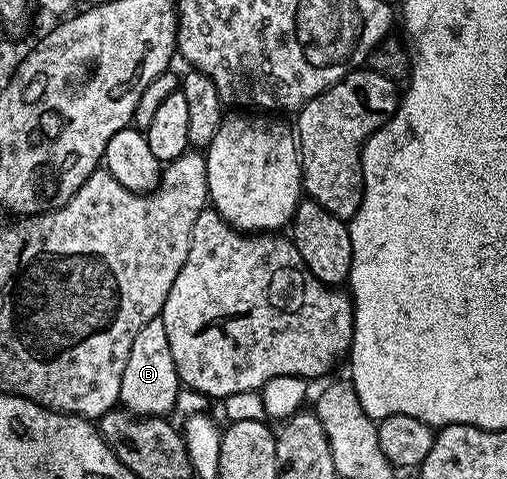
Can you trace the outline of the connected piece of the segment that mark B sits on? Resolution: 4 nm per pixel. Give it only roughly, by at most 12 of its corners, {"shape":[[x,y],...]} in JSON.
{"shape":[[163,319],[134,334],[120,404],[167,417],[182,393]]}

